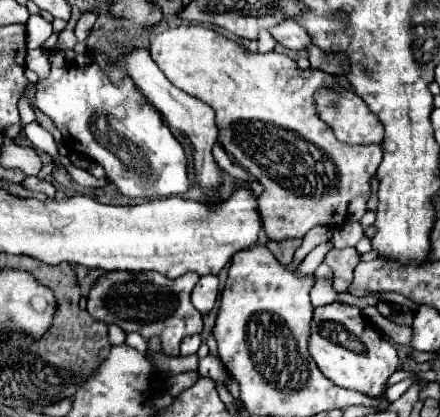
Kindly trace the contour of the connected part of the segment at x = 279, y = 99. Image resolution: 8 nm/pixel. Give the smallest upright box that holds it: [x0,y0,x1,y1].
[150,23,382,241]

